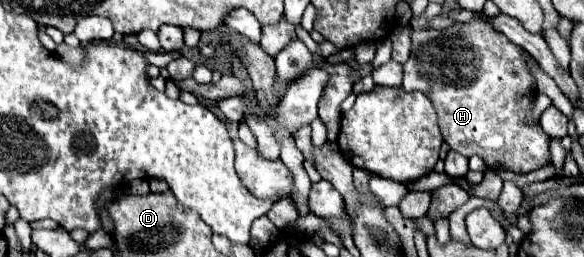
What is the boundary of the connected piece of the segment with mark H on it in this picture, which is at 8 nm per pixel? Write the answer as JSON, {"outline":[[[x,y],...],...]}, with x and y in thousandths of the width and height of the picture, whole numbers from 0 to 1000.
{"outline":[[[827,78],[779,93],[762,117],[707,117],[704,226],[690,249],[693,358],[724,358],[745,412],[759,545],[772,584],[807,615],[820,607],[844,661],[909,669],[940,638],[940,529],[909,475],[909,405],[920,374],[916,311],[899,265],[889,187]]]}

